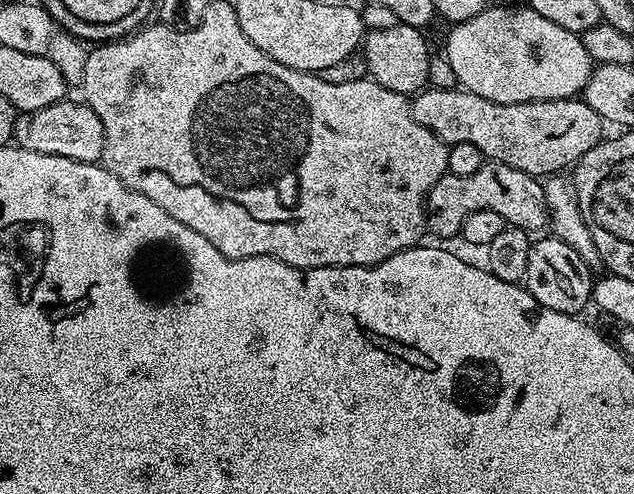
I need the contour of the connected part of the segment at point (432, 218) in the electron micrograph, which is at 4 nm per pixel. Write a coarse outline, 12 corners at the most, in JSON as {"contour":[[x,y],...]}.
{"contour":[[484,163],[447,174],[428,192],[426,224],[459,233],[474,210],[539,233],[543,183],[514,166]]}

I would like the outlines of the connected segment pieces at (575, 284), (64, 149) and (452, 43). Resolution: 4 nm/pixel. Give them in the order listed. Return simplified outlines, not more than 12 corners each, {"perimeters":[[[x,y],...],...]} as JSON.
{"perimeters":[[[557,236],[539,237],[523,287],[567,316],[592,299],[594,273]],[[65,98],[21,112],[15,147],[97,163],[102,122]],[[527,6],[453,25],[444,55],[487,101],[571,99],[594,61]]]}

